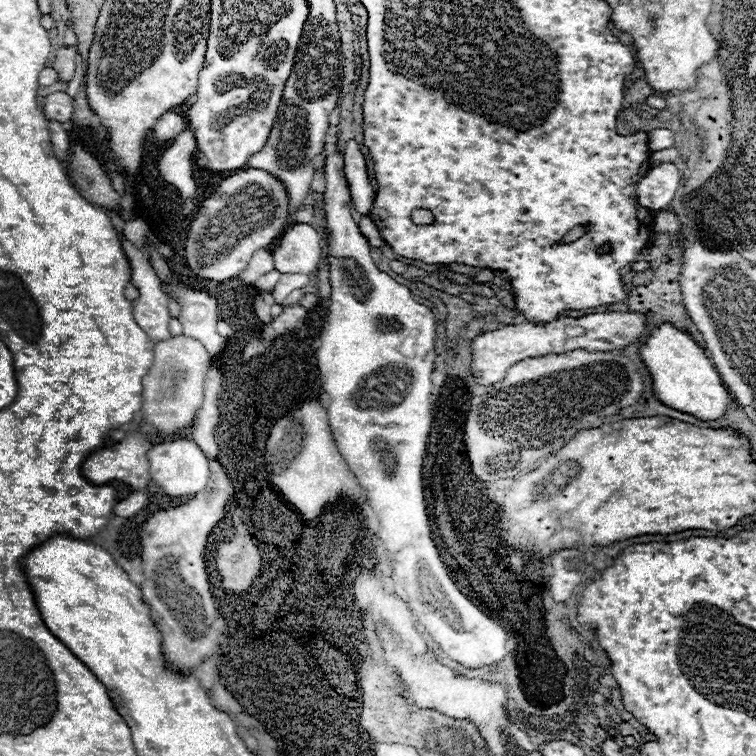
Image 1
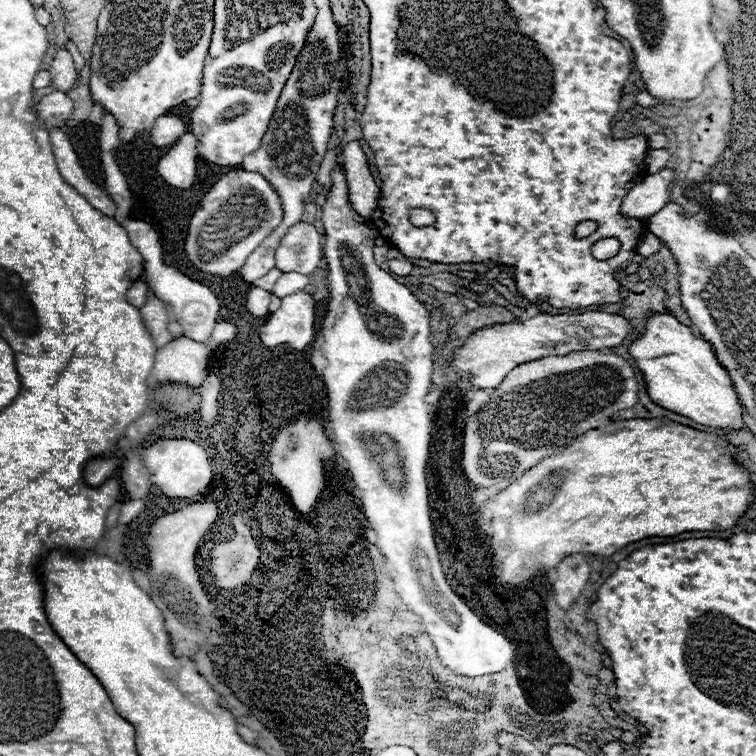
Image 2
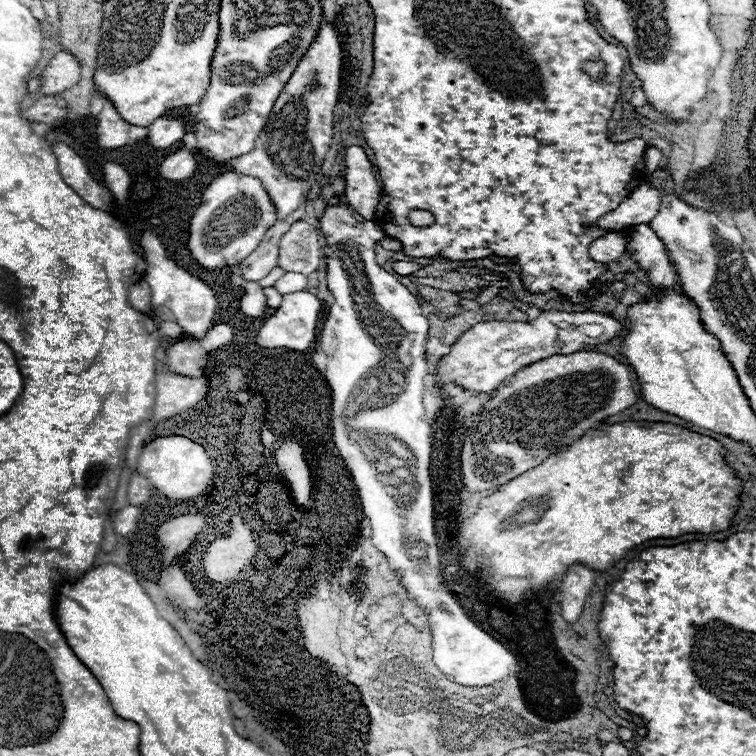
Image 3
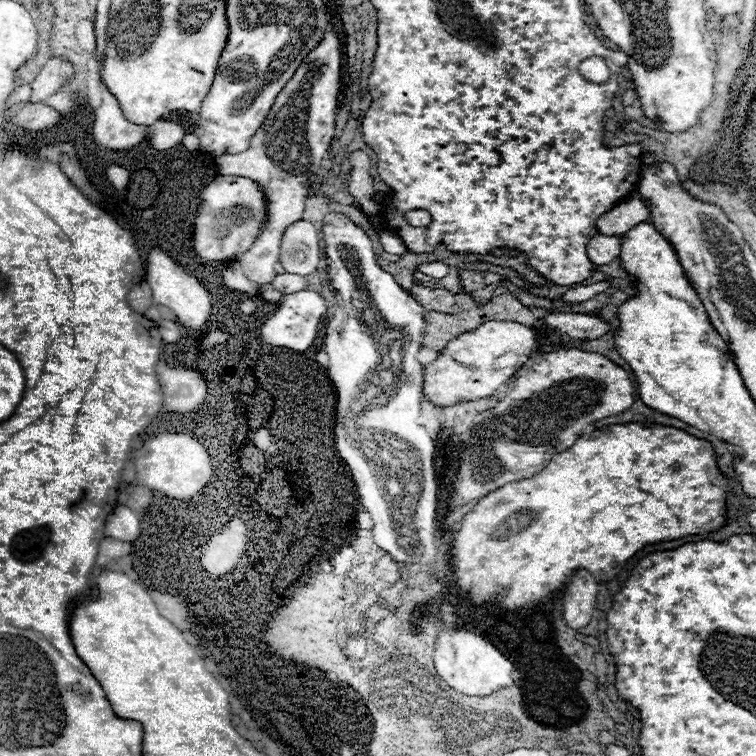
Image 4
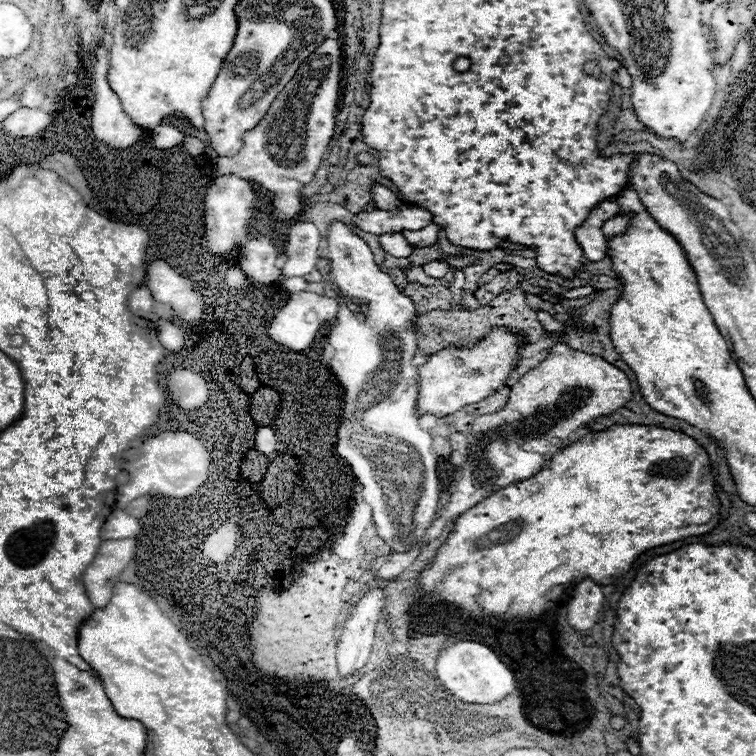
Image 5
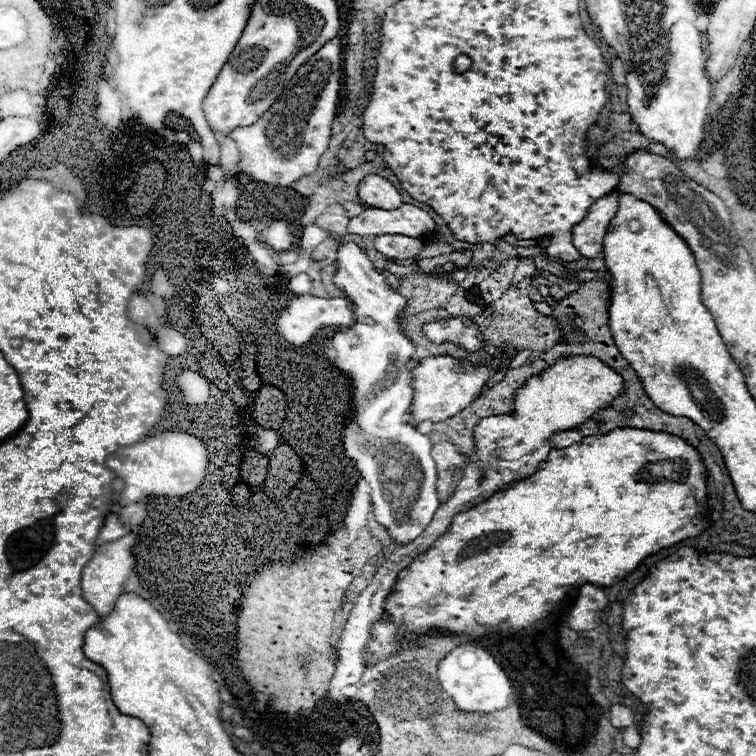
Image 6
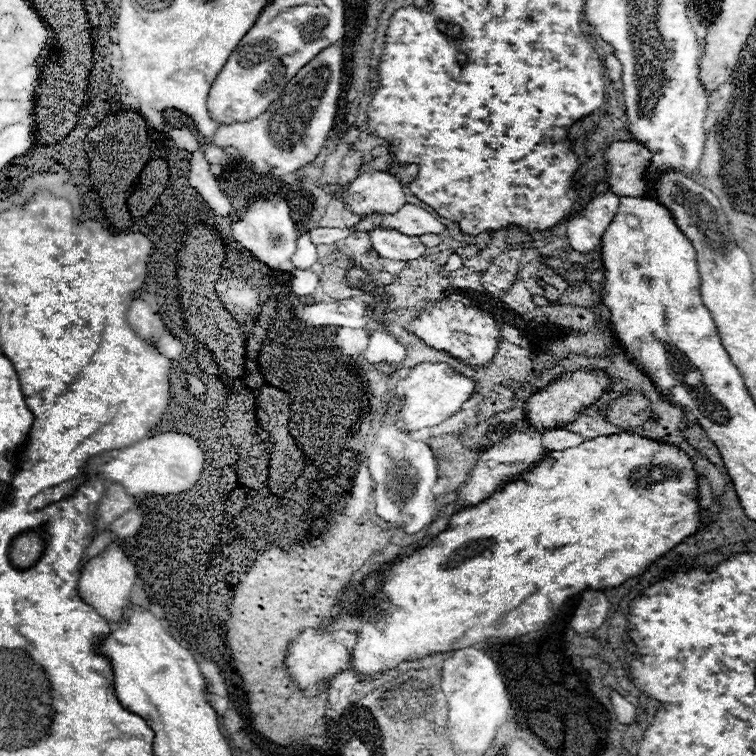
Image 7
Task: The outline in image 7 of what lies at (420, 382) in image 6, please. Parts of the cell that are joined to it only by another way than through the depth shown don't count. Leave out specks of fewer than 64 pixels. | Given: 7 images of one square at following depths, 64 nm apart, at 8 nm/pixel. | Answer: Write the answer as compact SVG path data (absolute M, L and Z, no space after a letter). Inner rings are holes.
M422 362L418 366L414 366L400 382L398 382L398 396L404 398L404 406L398 412L398 422L400 428L404 432L416 432L420 428L428 428L428 426L436 426L444 420L448 420L450 416L454 416L464 402L470 398L474 390L474 384L456 374L448 364L430 364L430 362Z

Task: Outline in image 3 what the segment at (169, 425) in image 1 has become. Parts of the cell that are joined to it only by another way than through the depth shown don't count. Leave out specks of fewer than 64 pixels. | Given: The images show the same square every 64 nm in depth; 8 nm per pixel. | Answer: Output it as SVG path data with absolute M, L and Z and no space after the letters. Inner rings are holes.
M184 340L176 342L166 352L166 364L168 370L182 374L182 376L202 376L202 368L206 366L208 352L196 344L196 340Z

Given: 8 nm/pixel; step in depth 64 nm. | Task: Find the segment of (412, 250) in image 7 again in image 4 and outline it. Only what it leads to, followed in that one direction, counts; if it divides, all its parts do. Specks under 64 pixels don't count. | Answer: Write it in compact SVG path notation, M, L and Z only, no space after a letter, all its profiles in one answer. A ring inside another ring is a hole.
M382 234L382 236L380 236L380 244L382 244L384 252L388 252L388 254L402 256L402 254L408 252L408 248L406 248L404 242L402 242L402 238L398 238L396 234Z

